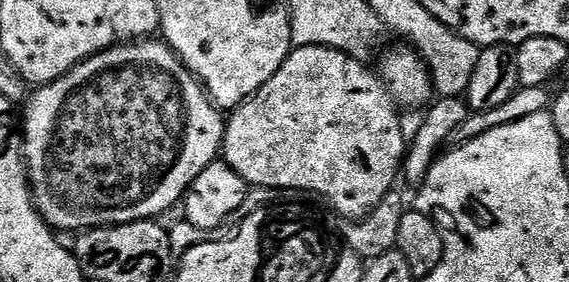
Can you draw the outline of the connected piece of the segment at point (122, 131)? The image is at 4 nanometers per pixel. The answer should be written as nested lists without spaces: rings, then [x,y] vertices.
[[[131,40],[117,46],[110,46],[101,50],[83,62],[77,62],[73,68],[56,81],[49,82],[46,86],[37,87],[27,97],[24,103],[26,115],[20,118],[20,133],[24,143],[26,155],[26,172],[30,175],[30,192],[34,196],[34,207],[38,215],[55,231],[94,230],[98,226],[123,226],[129,222],[144,222],[157,219],[158,214],[170,210],[174,205],[181,203],[186,197],[186,189],[219,157],[222,149],[222,138],[226,134],[226,123],[217,106],[210,101],[202,83],[195,78],[193,72],[178,59],[178,54],[162,40]]]

